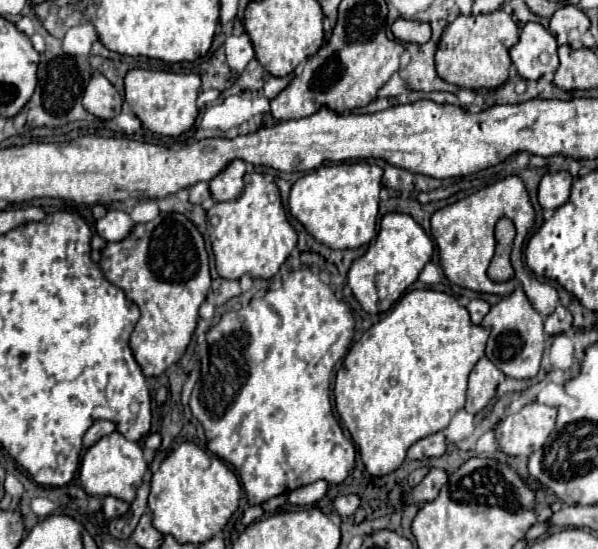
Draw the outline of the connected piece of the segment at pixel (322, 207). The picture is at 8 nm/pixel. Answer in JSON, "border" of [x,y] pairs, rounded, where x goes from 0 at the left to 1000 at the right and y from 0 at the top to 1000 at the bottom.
{"border":[[[552,297],[538,301],[488,337],[485,388],[512,421],[552,454],[595,454],[629,432],[632,366],[639,344],[639,308],[619,297]]]}

